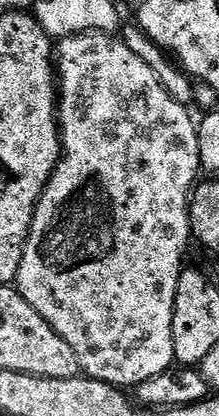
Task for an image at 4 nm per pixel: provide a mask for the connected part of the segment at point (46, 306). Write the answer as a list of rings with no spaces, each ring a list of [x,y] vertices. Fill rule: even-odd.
[[[85,31],[83,35],[70,35],[67,39],[57,40],[56,43],[56,90],[58,93],[58,130],[62,137],[62,158],[58,160],[56,169],[52,173],[52,177],[48,181],[48,185],[44,189],[44,193],[39,197],[38,204],[34,210],[34,220],[30,226],[28,233],[28,241],[24,245],[24,253],[20,261],[20,269],[16,280],[16,289],[24,297],[24,301],[28,301],[28,305],[32,305],[32,309],[36,309],[36,313],[40,313],[40,317],[44,317],[44,321],[48,321],[48,325],[52,325],[52,329],[60,337],[64,337],[64,341],[68,341],[68,345],[72,345],[72,353],[76,353],[79,368],[89,378],[99,379],[105,383],[119,389],[134,389],[138,384],[148,381],[152,377],[156,377],[160,373],[171,370],[175,366],[174,350],[172,349],[172,313],[176,305],[176,285],[180,281],[184,264],[187,262],[185,251],[186,246],[192,243],[190,233],[190,197],[194,194],[194,188],[199,182],[200,176],[198,171],[203,170],[202,158],[200,157],[200,145],[198,144],[198,128],[196,119],[193,119],[187,107],[180,105],[176,101],[172,101],[172,97],[168,97],[168,89],[164,89],[164,85],[160,85],[160,81],[156,77],[156,73],[152,73],[152,69],[148,65],[144,65],[144,61],[140,61],[140,57],[136,57],[136,53],[132,53],[132,49],[128,49],[128,45],[122,43],[121,38],[115,37],[113,34],[105,31]]]

